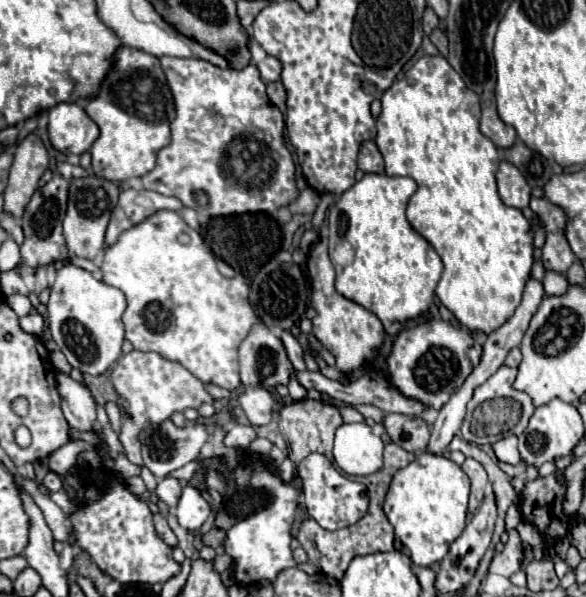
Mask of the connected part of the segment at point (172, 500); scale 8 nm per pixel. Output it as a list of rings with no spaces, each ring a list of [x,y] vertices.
[[[165,476],[163,480],[159,480],[157,488],[155,488],[155,494],[159,500],[163,500],[169,508],[175,508],[177,502],[179,502],[179,496],[181,496],[181,484],[177,478],[171,478],[171,476]]]

